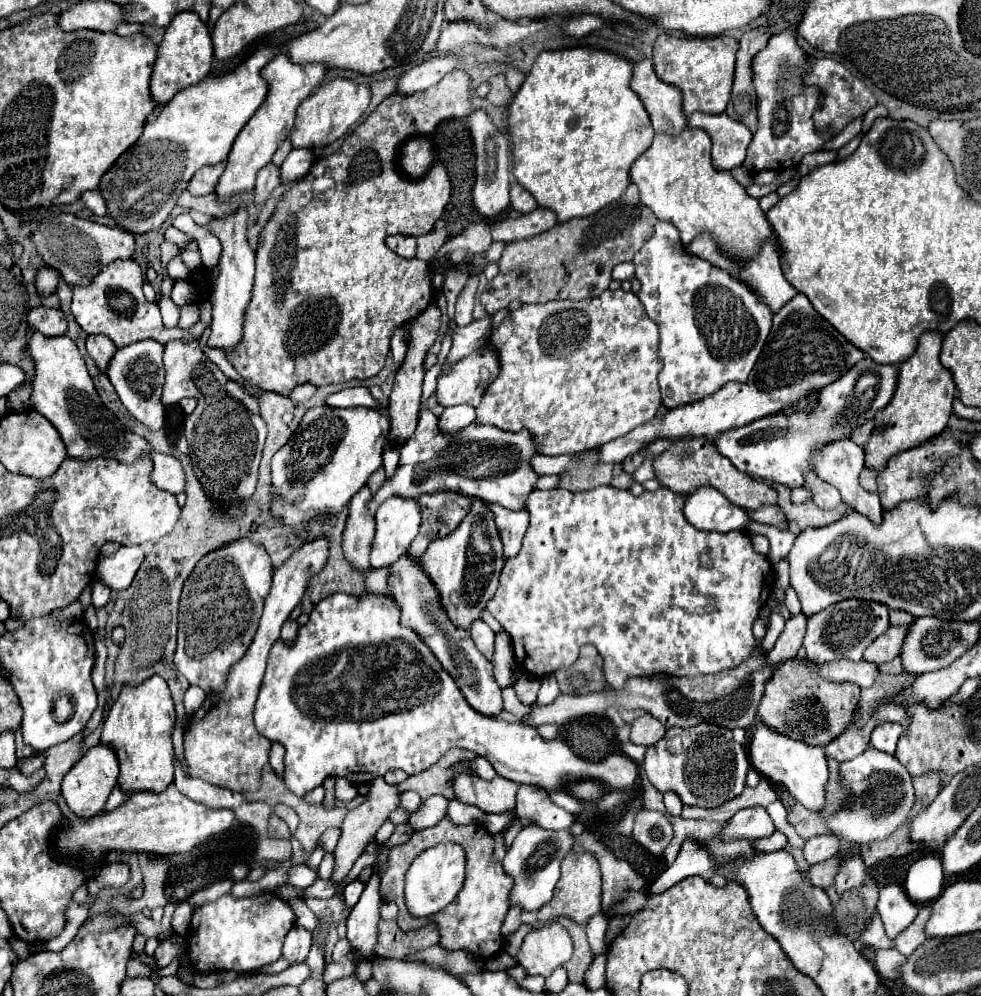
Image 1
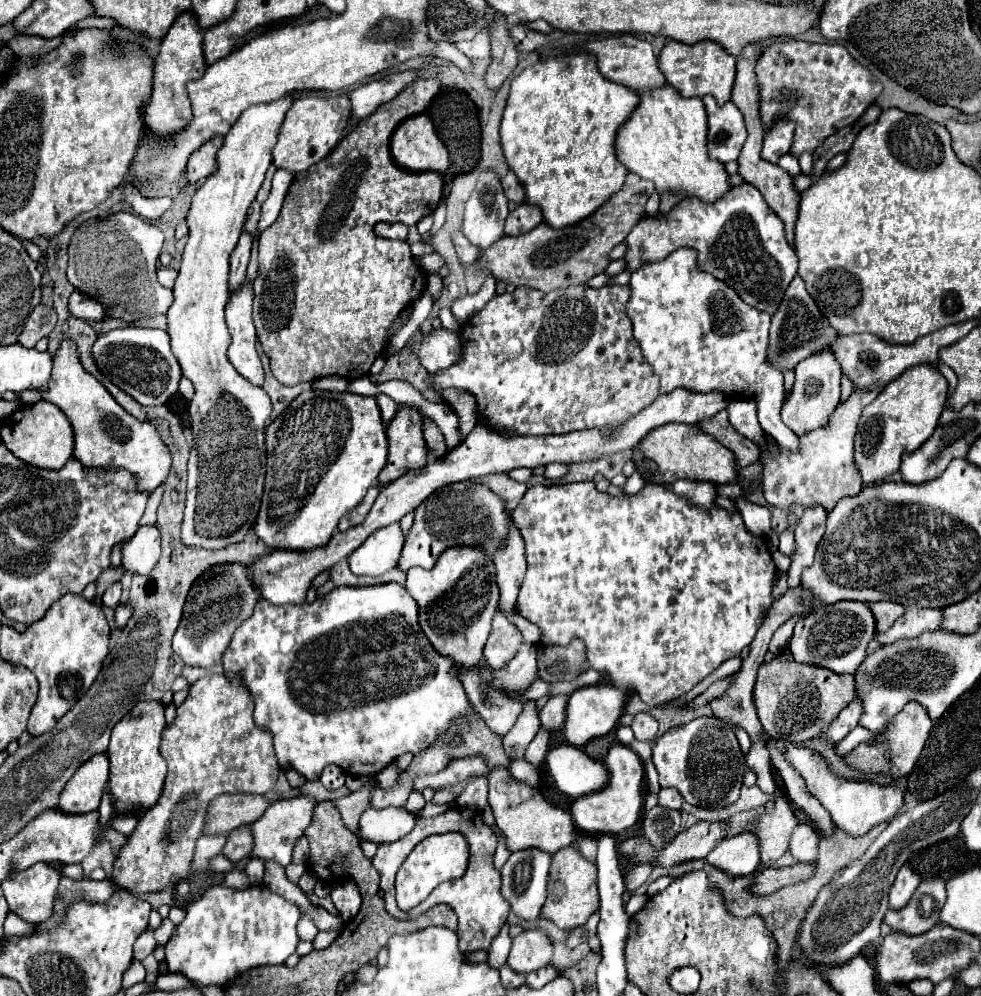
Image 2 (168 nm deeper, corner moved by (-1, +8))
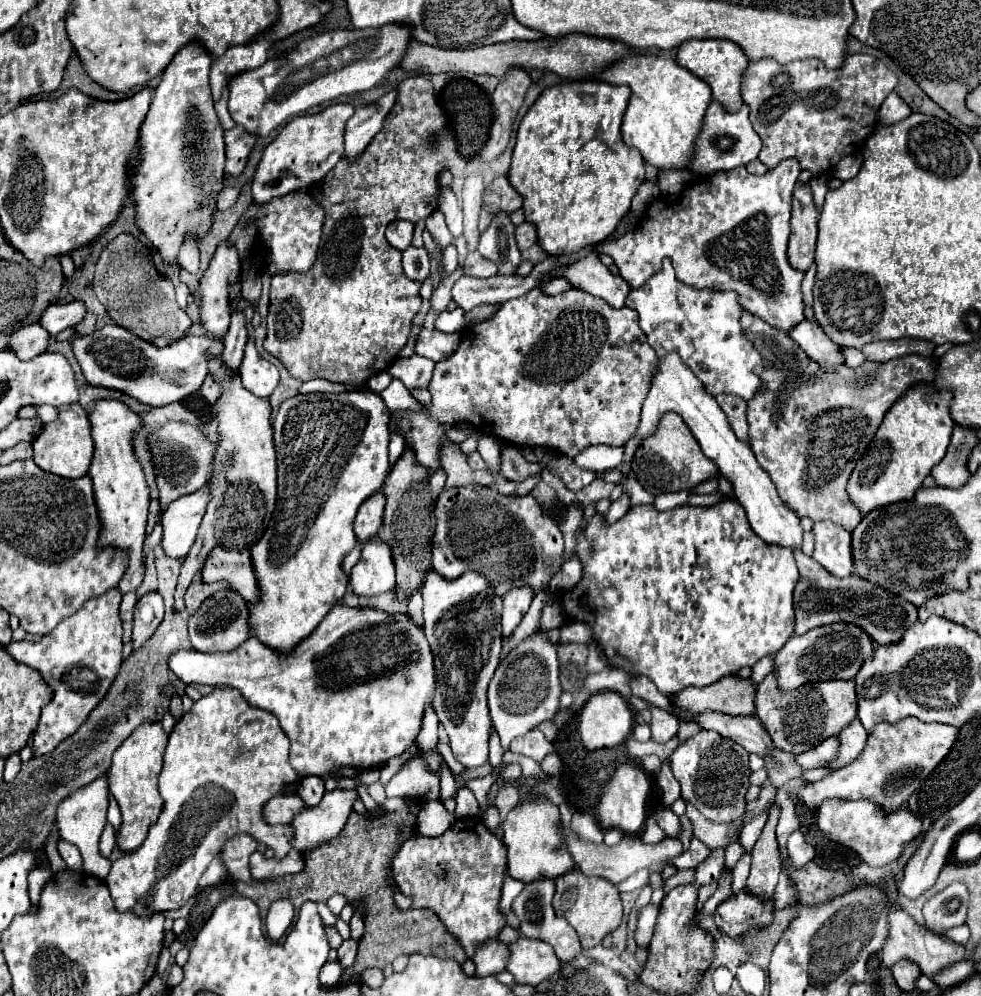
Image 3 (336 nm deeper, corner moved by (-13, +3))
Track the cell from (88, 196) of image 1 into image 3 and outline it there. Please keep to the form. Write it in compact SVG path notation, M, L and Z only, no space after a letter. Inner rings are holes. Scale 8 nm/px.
M186 235L184 237L184 245L178 251L178 263L188 269L190 273L198 273L198 245L196 245L196 237L194 235Z

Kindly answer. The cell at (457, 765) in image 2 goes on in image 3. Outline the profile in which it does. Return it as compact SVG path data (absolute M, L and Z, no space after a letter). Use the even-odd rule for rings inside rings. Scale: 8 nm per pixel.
M422 755L406 761L400 771L386 785L388 797L440 801L440 775L428 767Z

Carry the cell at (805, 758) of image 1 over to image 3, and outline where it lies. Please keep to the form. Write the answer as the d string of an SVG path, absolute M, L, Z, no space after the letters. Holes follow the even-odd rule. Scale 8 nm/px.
M828 799L822 801L822 807L826 807L826 813L818 813L818 827L830 835L832 841L850 847L856 851L866 863L870 865L888 865L896 861L898 853L902 851L902 845L912 841L922 831L922 821L906 807L898 811L886 811L874 801L844 801L844 799Z

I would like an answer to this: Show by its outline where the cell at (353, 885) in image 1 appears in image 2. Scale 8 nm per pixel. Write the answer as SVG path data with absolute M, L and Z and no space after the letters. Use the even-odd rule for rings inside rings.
M344 880L336 886L332 886L330 896L332 896L336 910L340 912L340 918L346 924L358 914L360 906L362 906L362 896L360 896L360 890L358 890L354 880Z

